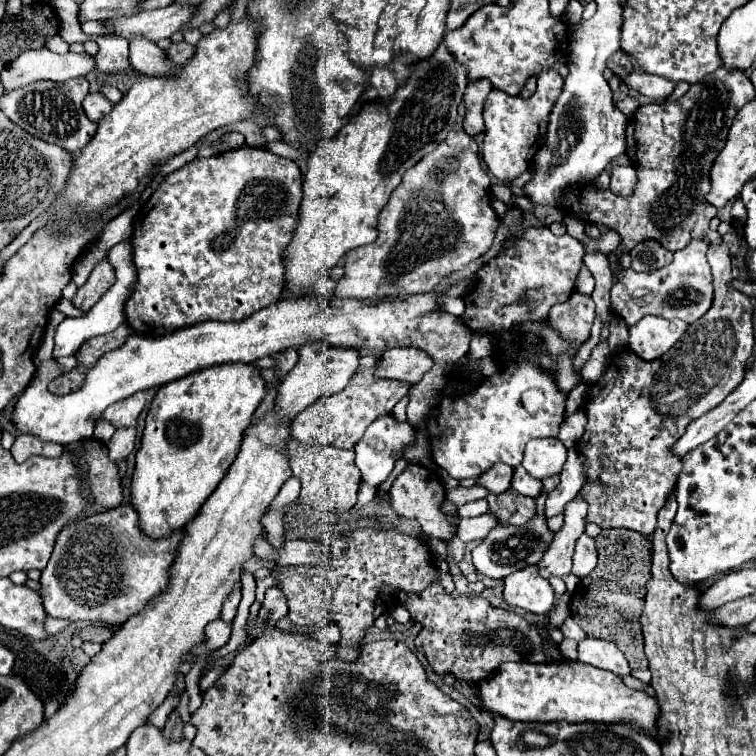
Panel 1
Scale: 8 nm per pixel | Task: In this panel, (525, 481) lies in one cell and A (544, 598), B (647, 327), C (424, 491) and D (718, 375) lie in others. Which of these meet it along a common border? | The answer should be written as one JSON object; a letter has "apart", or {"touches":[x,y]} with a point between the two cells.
{"A":"apart","B":"apart","C":"apart","D":"apart"}

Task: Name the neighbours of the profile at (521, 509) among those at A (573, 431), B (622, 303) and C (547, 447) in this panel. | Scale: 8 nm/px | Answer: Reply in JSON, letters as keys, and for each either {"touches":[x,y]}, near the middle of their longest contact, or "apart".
{"A":"apart","B":"apart","C":"apart"}

